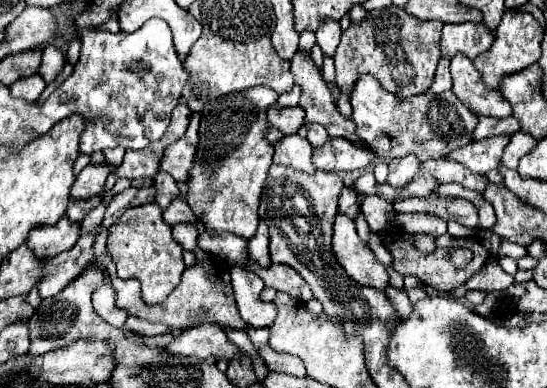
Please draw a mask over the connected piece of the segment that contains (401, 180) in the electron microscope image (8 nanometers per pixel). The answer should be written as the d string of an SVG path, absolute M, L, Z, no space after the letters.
M411 154L411 156L403 156L403 158L395 158L389 164L389 176L387 182L395 188L403 188L411 182L411 178L417 174L417 166L419 160Z

